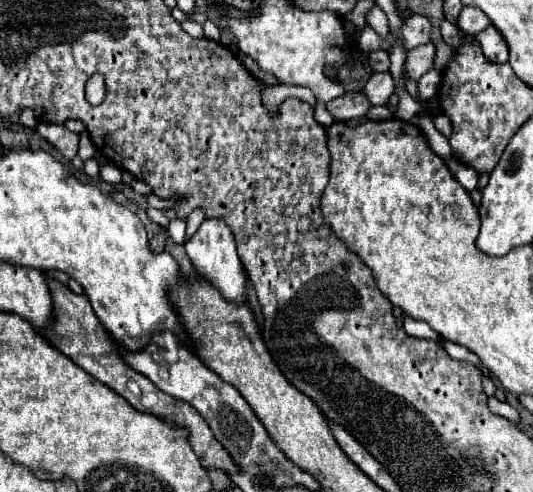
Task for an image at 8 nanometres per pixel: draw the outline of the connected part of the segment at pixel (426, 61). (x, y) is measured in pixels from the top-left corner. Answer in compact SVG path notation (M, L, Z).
M426 43L420 45L412 51L408 51L406 61L404 61L404 71L402 71L402 79L406 81L406 77L418 81L434 63L434 45Z

